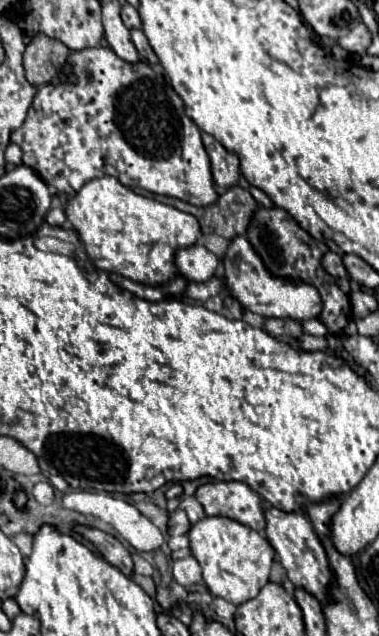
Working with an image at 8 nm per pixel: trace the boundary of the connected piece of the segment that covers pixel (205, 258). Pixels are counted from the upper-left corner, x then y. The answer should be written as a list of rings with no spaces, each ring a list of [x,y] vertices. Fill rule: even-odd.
[[[202,244],[178,250],[176,254],[178,272],[190,282],[208,282],[216,274],[218,262],[220,260]]]

